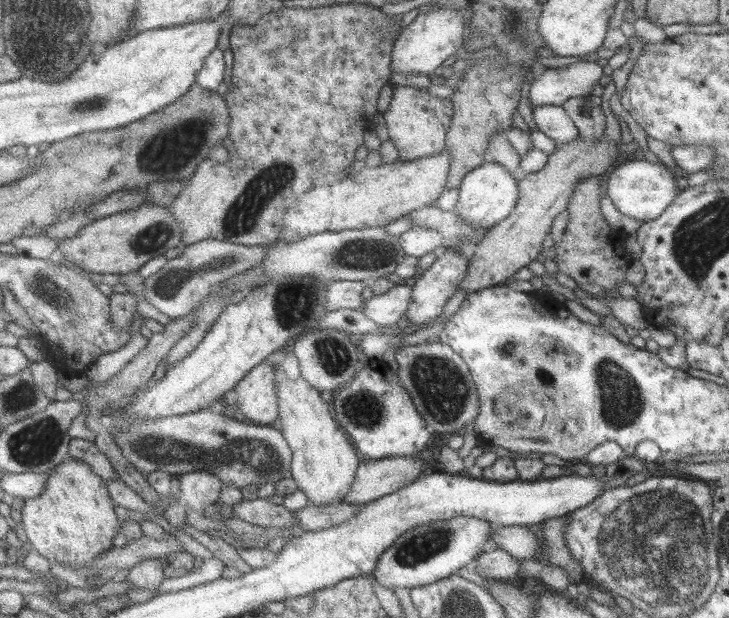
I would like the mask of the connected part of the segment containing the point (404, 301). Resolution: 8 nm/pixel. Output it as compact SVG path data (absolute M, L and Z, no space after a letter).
M393 285L387 294L377 295L365 302L363 312L382 327L394 327L408 310L411 302L412 287Z

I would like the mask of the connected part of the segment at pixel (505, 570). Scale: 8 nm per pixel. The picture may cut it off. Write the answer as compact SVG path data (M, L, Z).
M495 548L493 552L479 554L479 557L475 559L475 565L470 570L473 570L473 572L477 570L485 578L509 581L518 578L519 564L520 562L517 562L505 550Z

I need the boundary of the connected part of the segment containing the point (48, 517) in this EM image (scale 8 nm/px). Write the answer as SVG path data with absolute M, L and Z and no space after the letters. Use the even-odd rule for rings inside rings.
M73 458L51 469L47 475L48 481L42 495L25 500L21 510L22 535L30 544L31 549L37 551L47 561L51 560L53 564L57 562L61 566L75 570L91 568L101 556L105 556L105 552L113 550L113 538L117 536L122 525L115 512L108 481L99 476L90 464Z

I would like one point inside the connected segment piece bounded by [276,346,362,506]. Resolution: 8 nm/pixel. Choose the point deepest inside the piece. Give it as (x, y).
(325, 462)

